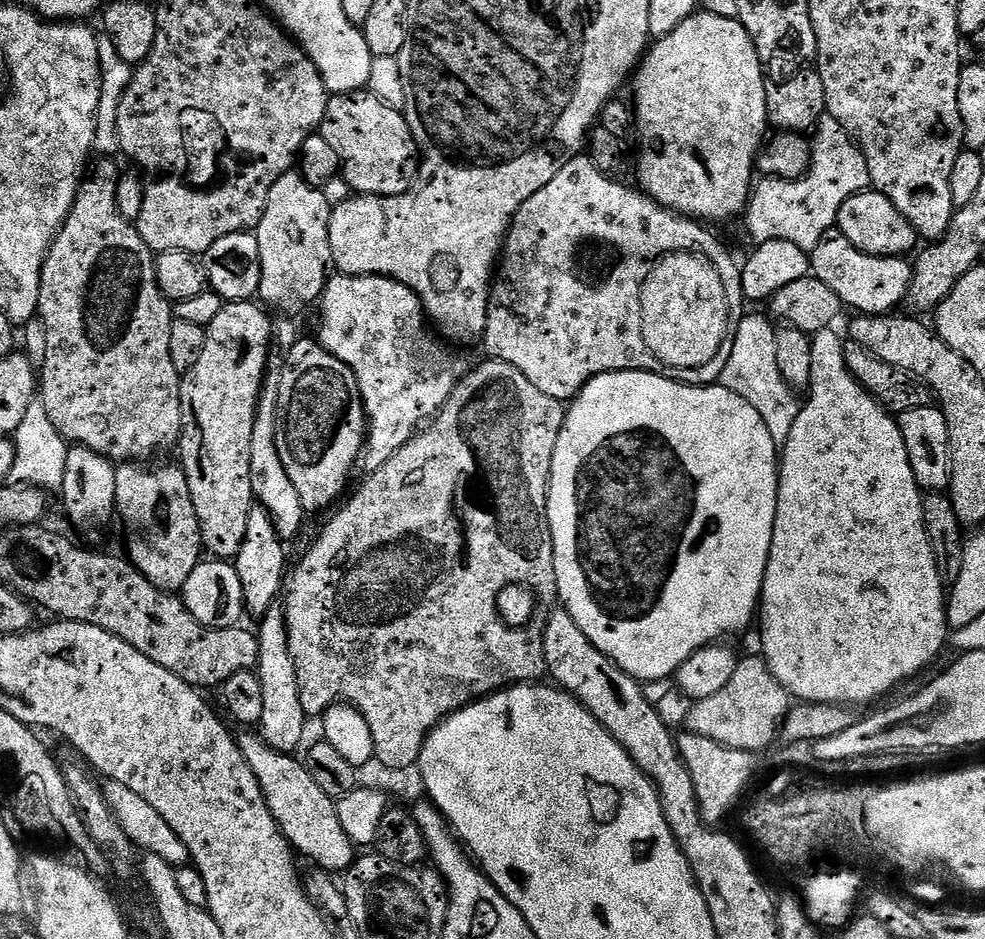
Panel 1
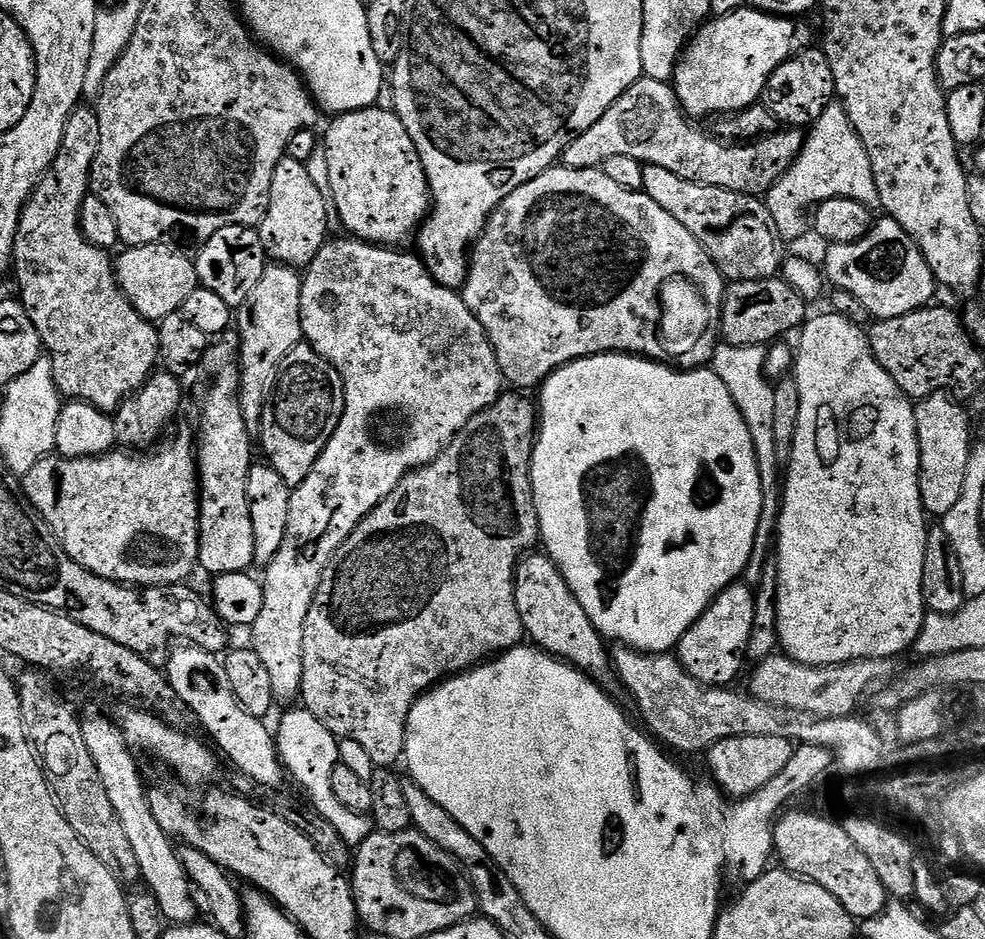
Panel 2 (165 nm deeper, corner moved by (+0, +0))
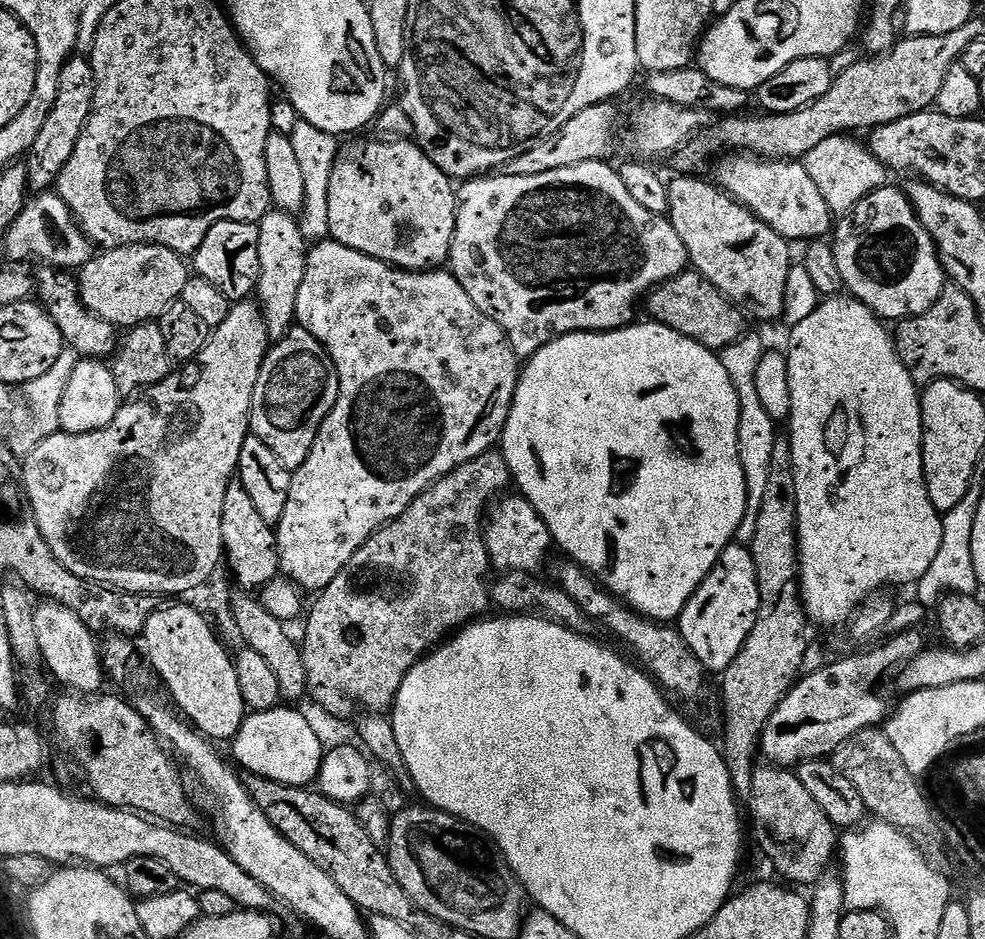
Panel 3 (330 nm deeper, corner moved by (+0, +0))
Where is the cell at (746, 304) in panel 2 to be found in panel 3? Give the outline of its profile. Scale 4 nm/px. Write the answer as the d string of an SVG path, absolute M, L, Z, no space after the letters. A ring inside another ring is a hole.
M685 270L673 280L659 285L647 297L647 303L648 312L652 315L649 317L655 323L670 326L713 350L722 350L730 346L746 332L744 313L726 299L702 273L695 270Z

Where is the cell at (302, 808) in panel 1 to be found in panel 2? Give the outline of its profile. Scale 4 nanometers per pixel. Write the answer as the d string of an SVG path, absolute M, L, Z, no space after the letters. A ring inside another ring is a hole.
M195 646L173 647L166 665L166 675L174 694L178 694L180 701L192 711L195 723L200 723L208 731L207 739L215 745L223 759L225 756L237 768L235 771L239 775L247 776L253 785L260 787L261 784L264 788L276 788L286 780L286 769L280 763L273 729L268 729L261 717L246 714L234 695L234 689L230 687L224 661L217 653Z

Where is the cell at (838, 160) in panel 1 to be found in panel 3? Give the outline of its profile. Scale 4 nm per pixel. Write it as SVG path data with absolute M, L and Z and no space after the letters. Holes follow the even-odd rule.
M848 134L831 136L826 138L826 142L818 142L818 146L810 150L810 154L804 157L802 163L810 178L814 178L814 186L818 186L822 198L826 198L834 214L852 212L858 206L858 202L862 202L862 198L885 187L886 184L884 165L878 162L878 158L874 158L867 143L860 141L859 144L856 138Z

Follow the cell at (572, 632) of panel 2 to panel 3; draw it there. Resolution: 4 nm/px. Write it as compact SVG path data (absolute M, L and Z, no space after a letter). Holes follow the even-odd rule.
M508 494L497 499L487 513L483 530L489 561L495 567L497 564L498 567L504 568L500 570L536 574L547 562L548 555L554 552L552 535L546 522L540 517L538 510L530 506L527 498L519 494Z

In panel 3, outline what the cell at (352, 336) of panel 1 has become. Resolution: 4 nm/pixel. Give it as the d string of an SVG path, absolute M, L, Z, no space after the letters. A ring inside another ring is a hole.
M331 238L317 243L308 253L306 278L302 278L302 286L298 286L296 324L314 334L314 338L318 338L320 345L328 351L340 383L338 402L334 402L334 410L330 410L326 422L322 422L318 438L314 438L310 458L306 458L306 462L302 462L302 466L292 472L286 510L282 514L280 523L275 525L281 573L294 581L297 588L305 593L316 594L326 586L330 586L334 578L338 578L342 566L346 566L346 562L354 558L356 551L379 528L385 528L391 520L397 520L427 488L437 484L458 466L493 451L501 443L504 427L512 409L512 399L520 381L522 360L510 346L502 326L498 326L494 318L486 318L486 314L482 314L482 310L474 306L470 294L466 294L466 290L451 271L407 272L405 268L395 268L393 264L387 264L378 258L370 258L358 250L350 250L350 246L342 246Z

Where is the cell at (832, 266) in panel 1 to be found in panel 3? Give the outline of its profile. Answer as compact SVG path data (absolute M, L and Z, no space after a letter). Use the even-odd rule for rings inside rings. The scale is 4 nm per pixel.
M891 186L874 190L841 220L844 221L841 224L839 221L834 228L834 247L842 282L852 299L861 300L874 315L885 322L899 322L910 316L926 314L926 310L938 302L946 283L944 264L940 261L936 244L930 238L926 226L908 201L907 191L900 189L899 192Z

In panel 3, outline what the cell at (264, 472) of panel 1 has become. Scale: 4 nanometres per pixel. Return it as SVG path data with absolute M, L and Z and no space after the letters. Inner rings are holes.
M270 210L261 218L258 230L258 262L260 280L256 283L255 295L264 309L264 321L269 341L275 342L288 333L296 324L298 286L306 278L310 243L303 237L300 221L293 213Z

